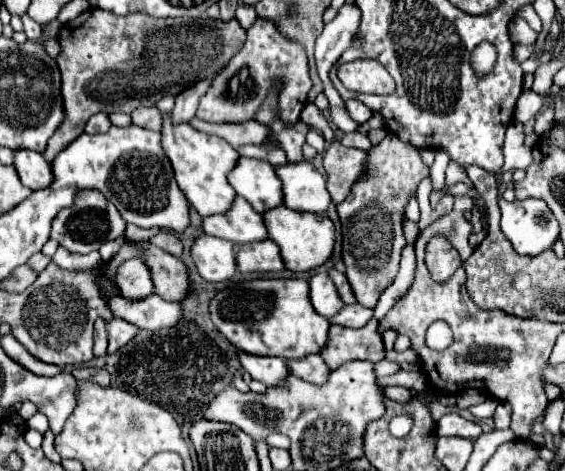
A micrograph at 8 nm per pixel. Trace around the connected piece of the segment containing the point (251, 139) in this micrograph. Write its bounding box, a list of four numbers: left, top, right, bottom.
[192,117,268,149]

